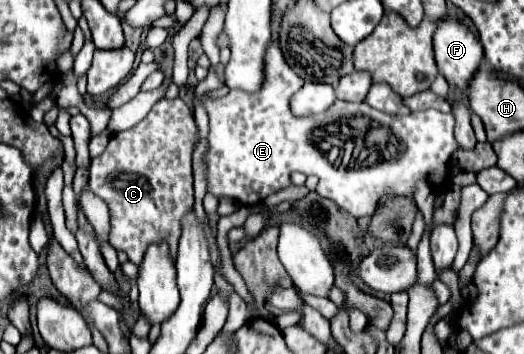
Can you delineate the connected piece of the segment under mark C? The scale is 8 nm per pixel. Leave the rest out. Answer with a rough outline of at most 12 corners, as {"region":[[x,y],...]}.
{"region":[[181,99],[113,133],[89,187],[109,243],[177,259],[197,123]]}

